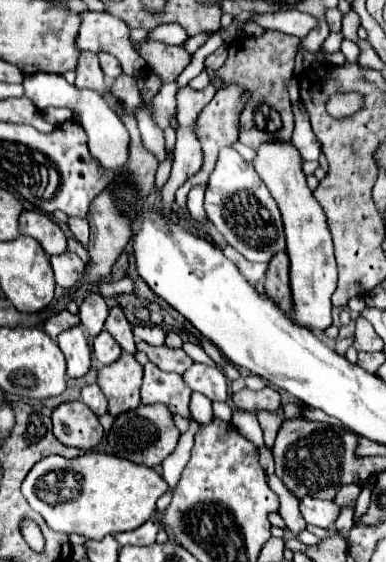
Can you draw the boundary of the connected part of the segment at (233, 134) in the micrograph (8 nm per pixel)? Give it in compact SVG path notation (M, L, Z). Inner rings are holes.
M230 84L230 86L220 86L216 96L212 98L212 102L208 102L208 106L200 112L200 120L196 120L196 138L200 140L202 144L202 152L204 152L204 164L200 168L198 174L194 174L192 178L188 178L188 182L178 188L176 192L176 206L180 210L186 208L186 200L188 200L188 192L194 188L194 186L208 186L208 178L216 166L216 158L218 158L218 152L220 148L224 146L232 146L234 142L238 142L238 130L240 130L240 110L244 110L244 102L248 102L248 90L244 90L242 86L236 86L236 84Z

